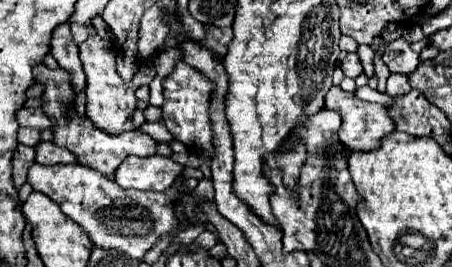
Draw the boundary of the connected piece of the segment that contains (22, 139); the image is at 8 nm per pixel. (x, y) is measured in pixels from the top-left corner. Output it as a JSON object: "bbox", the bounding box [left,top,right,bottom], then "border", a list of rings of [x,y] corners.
{"bbox":[19,129,41,147],"border":[[[19,129],[19,143],[23,145],[29,145],[29,147],[35,147],[41,143],[41,131],[37,129]]]}

